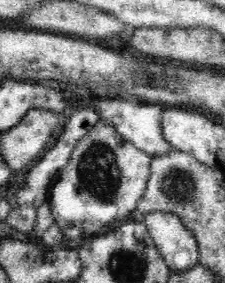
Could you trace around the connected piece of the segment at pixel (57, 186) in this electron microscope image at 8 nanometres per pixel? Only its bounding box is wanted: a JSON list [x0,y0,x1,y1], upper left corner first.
[48,119,152,246]

